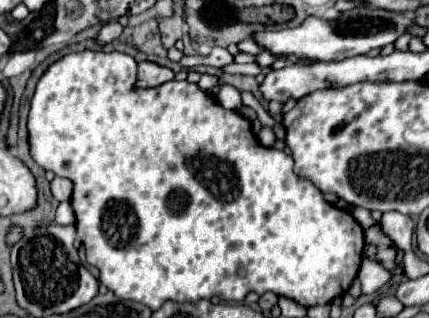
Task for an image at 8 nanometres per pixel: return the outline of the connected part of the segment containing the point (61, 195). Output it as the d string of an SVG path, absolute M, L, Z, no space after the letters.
M56 177L56 179L52 181L52 195L54 195L54 199L58 199L58 201L68 201L70 195L72 195L72 189L74 189L74 185L72 185L70 179Z

